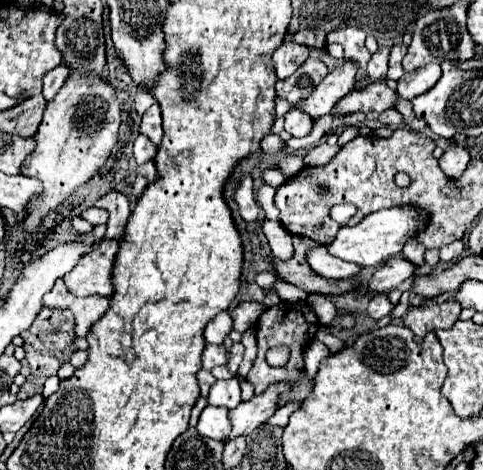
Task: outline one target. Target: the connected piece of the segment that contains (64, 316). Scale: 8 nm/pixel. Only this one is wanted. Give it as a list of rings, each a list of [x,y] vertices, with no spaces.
[[[41,308],[39,318],[35,324],[31,324],[23,334],[23,348],[25,348],[25,358],[31,366],[31,374],[25,380],[25,384],[19,388],[17,398],[31,398],[35,394],[39,394],[43,390],[43,384],[49,376],[55,376],[57,370],[61,368],[61,364],[69,362],[71,354],[77,350],[75,346],[75,320],[73,320],[73,312],[69,310],[61,310],[61,308]]]

